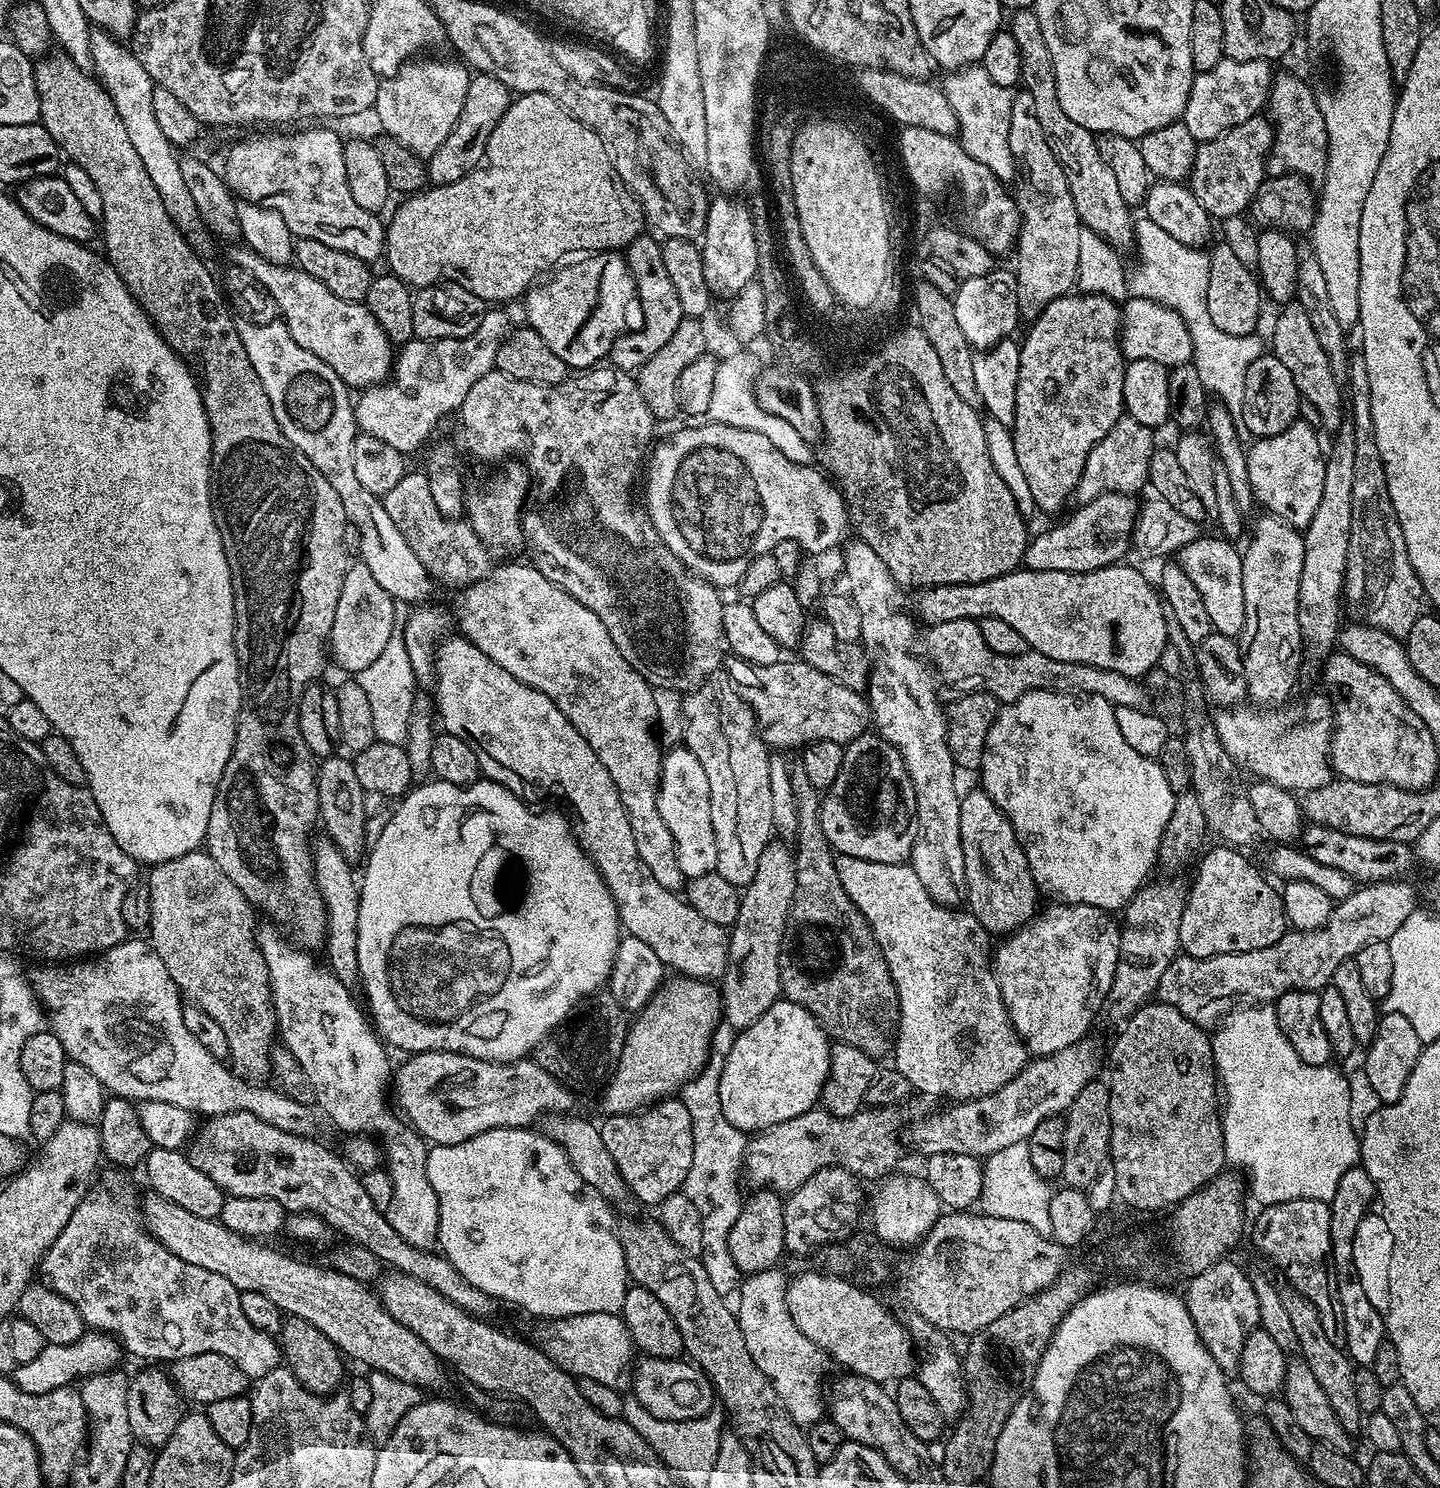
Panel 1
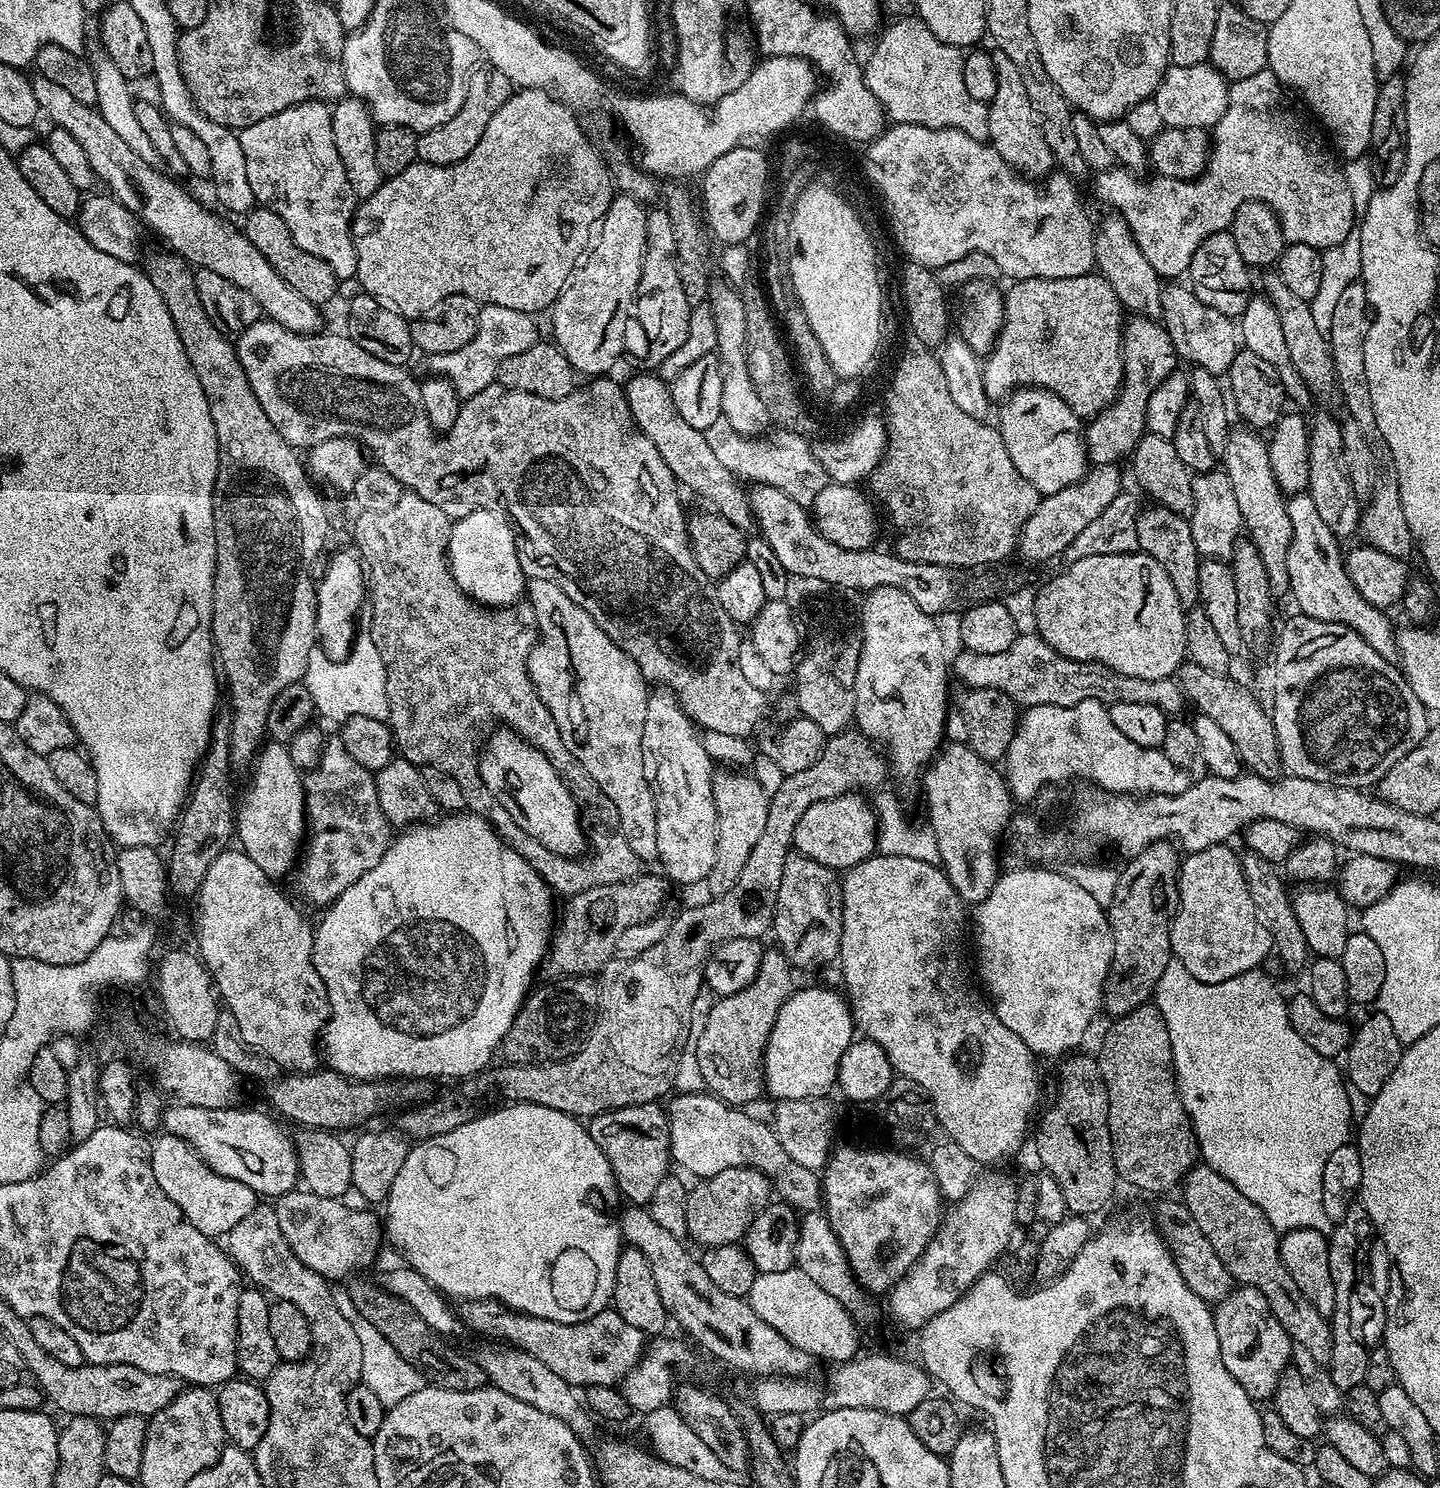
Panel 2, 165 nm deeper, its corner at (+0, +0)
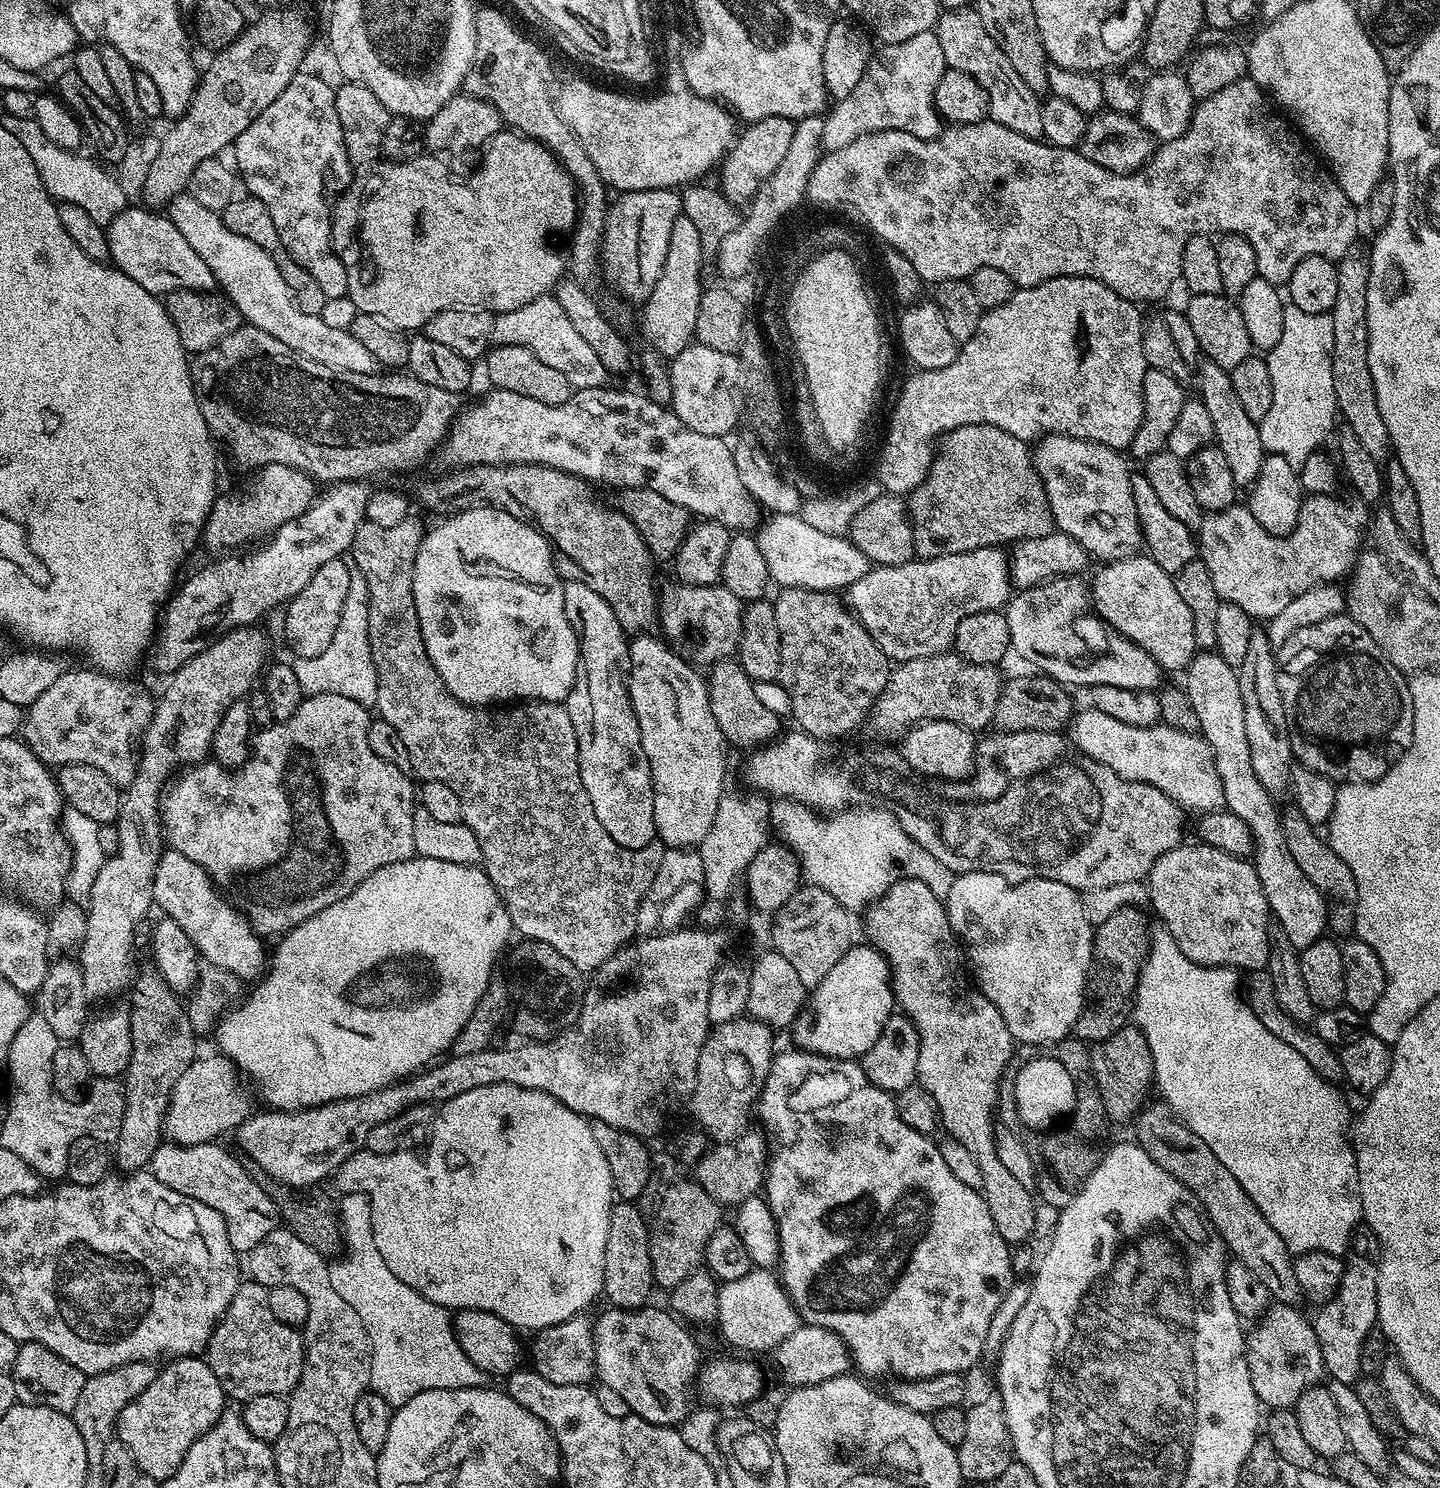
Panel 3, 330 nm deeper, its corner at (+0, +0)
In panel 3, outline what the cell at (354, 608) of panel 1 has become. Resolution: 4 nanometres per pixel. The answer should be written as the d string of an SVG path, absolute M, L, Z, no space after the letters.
M338 559L326 562L326 566L318 566L314 578L310 578L310 582L306 582L306 586L302 586L300 593L283 609L284 636L292 647L293 657L318 658L318 654L330 646L346 606L346 594L350 591L350 567L344 563L343 559Z

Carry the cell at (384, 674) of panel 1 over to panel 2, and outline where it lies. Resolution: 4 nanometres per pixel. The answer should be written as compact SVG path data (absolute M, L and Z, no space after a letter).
M367 630L357 631L345 660L331 660L323 648L313 648L302 682L310 690L317 717L325 716L335 722L349 720L351 716L387 721L386 666L382 662L382 654L378 654L378 646L374 646L374 638Z

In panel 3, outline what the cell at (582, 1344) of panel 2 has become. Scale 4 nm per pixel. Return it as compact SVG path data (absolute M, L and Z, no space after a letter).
M609 1307L608 1312L595 1317L592 1340L595 1375L599 1383L610 1386L610 1390L616 1391L625 1400L631 1415L640 1416L651 1424L679 1426L694 1407L694 1385L702 1367L700 1348L695 1338L687 1332L689 1329L671 1311L663 1312L660 1308L652 1307L631 1310Z

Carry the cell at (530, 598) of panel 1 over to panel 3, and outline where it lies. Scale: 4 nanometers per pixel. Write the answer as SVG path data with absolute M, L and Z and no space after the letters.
M569 580L564 585L564 606L566 618L580 643L580 667L576 677L576 687L566 701L570 722L574 722L574 734L578 738L580 755L580 777L586 794L590 794L590 806L598 814L598 822L606 826L606 834L618 842L618 846L641 848L657 839L654 826L654 790L652 789L652 771L646 754L640 745L638 718L632 709L626 683L626 657L629 641L623 626L618 622L610 602L602 594L594 594L586 582Z

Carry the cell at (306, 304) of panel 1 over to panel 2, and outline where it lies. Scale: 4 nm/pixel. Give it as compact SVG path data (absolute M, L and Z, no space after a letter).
M33 75L31 82L41 113L45 117L48 115L55 127L66 130L75 141L81 143L93 167L95 179L100 184L104 183L111 196L130 209L145 229L153 228L168 243L165 245L188 261L189 265L214 270L214 274L230 278L234 286L242 286L246 294L256 299L261 313L267 319L278 322L291 332L316 334L321 331L321 309L306 302L306 298L302 298L294 286L287 284L237 225L235 228L230 221L223 220L228 219L223 215L215 216L206 205L199 204L190 193L184 192L180 185L175 184L178 182L159 167L142 162L142 158L138 158L138 154L134 154L134 150L130 150L130 146L118 138L106 118L102 118L100 111L93 105L78 102L78 98L73 98L63 86L57 86L45 76Z

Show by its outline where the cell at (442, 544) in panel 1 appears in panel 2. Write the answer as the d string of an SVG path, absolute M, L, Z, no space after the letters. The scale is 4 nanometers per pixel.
M405 491L404 496L398 498L394 506L390 506L390 510L361 511L359 515L352 528L352 536L356 539L355 551L366 565L366 580L370 585L372 621L366 624L366 630L374 638L374 646L378 646L378 654L382 654L382 662L386 666L386 723L392 729L395 751L412 764L446 770L446 774L450 774L450 778L462 786L467 807L489 820L496 833L510 847L518 850L518 854L522 854L530 866L534 866L536 873L548 883L553 893L560 895L561 892L561 897L567 898L594 886L621 884L641 875L642 862L638 854L626 846L619 831L612 829L611 832L606 825L596 824L590 828L590 851L587 854L579 858L559 856L546 850L542 842L530 838L530 834L526 834L526 830L522 830L518 822L506 814L503 806L484 787L480 777L481 747L494 726L507 726L523 740L529 740L535 748L542 750L546 758L550 758L587 819L589 816L592 820L604 820L613 815L610 798L606 798L594 778L586 774L582 762L578 762L578 758L566 750L562 734L558 734L554 714L550 714L546 702L542 702L530 678L528 654L534 640L533 637L520 636L519 614L512 612L516 610L493 610L481 606L456 585L452 568L448 564L448 539L452 533L453 521L434 506L434 502L426 502L426 498L409 491Z

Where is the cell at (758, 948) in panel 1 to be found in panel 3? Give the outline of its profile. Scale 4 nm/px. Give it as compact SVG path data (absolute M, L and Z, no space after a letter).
M753 1018L726 1021L709 1031L698 1058L696 1089L690 1097L692 1116L704 1127L700 1128L709 1141L726 1144L749 1131L748 1119L753 1119L756 1101L772 1066L772 1036L773 1029Z

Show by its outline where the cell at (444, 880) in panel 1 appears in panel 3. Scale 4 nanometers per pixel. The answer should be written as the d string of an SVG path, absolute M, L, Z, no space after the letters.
M418 855L397 864L382 866L374 870L374 874L363 880L350 895L342 898L342 902L326 906L326 910L314 914L314 918L306 918L306 922L283 933L276 953L273 956L271 953L266 971L255 983L256 989L220 1017L220 1022L214 1029L214 1037L216 1036L217 1042L220 1043L219 1051L227 1056L247 1079L249 1076L256 1083L256 1088L260 1091L261 1098L268 1103L265 1105L269 1109L281 1112L299 1112L301 1108L317 1108L335 1100L365 1096L389 1088L391 1084L439 1061L453 1047L459 1032L466 1026L471 1012L478 1005L478 1000L493 983L492 967L495 966L500 951L509 947L508 935L513 935L513 932L510 914L483 867L442 862L438 858Z

